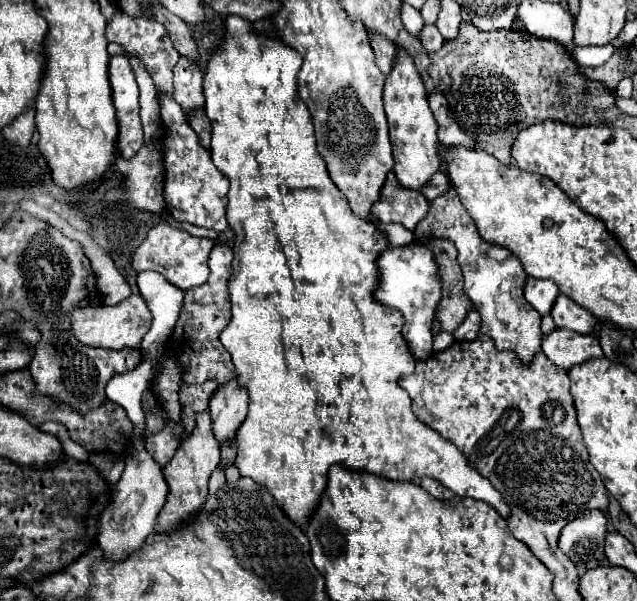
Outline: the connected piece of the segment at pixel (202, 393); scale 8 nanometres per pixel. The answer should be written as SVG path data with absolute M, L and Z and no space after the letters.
M215 379L205 381L201 385L181 385L179 387L179 403L181 403L181 421L185 425L185 433L195 427L195 413L207 411L207 401L211 393L219 387Z

